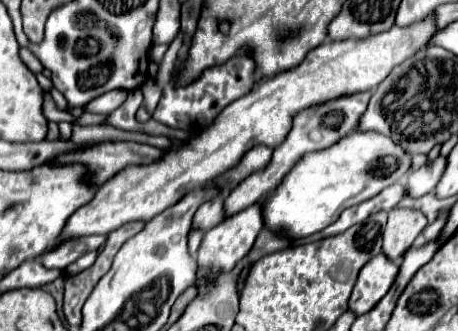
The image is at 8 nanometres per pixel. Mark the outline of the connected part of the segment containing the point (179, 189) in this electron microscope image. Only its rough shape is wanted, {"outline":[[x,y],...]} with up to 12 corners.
{"outline":[[432,16],[324,42],[262,80],[184,148],[128,166],[68,218],[56,246],[152,220],[278,148],[292,116],[374,90],[424,48]]}

